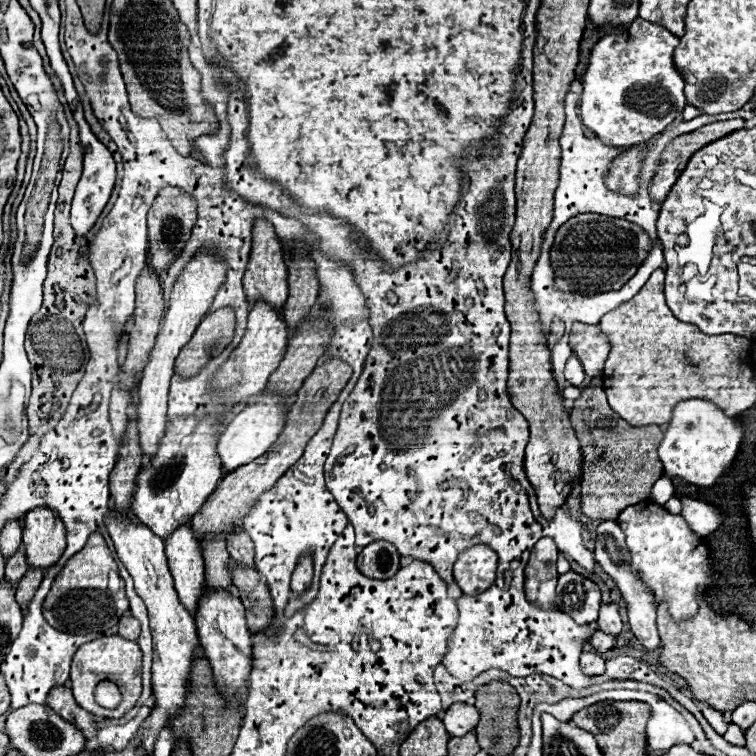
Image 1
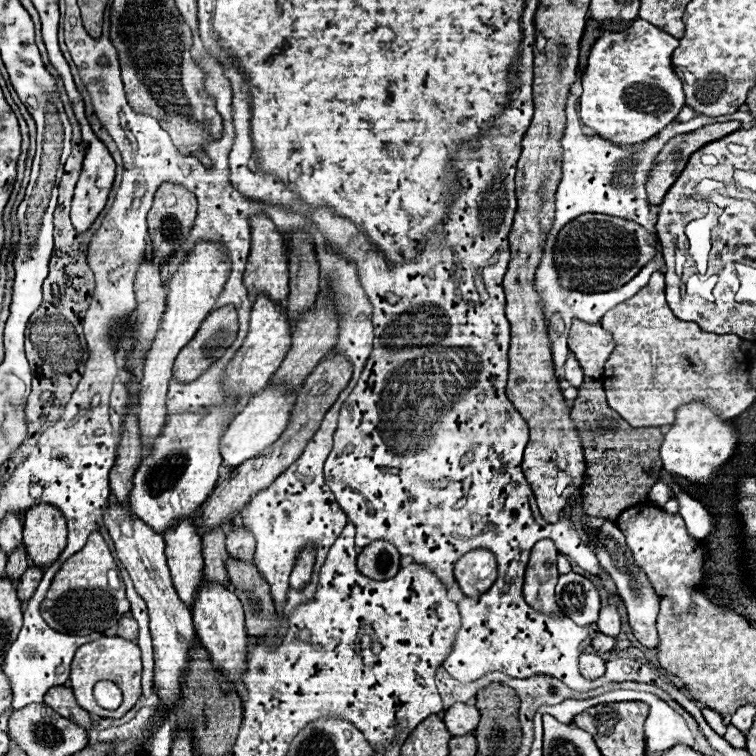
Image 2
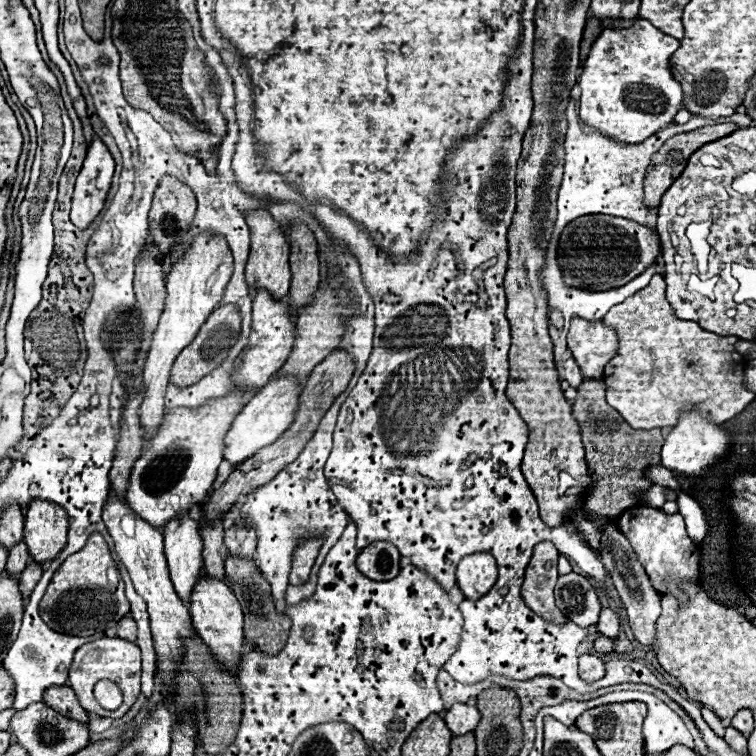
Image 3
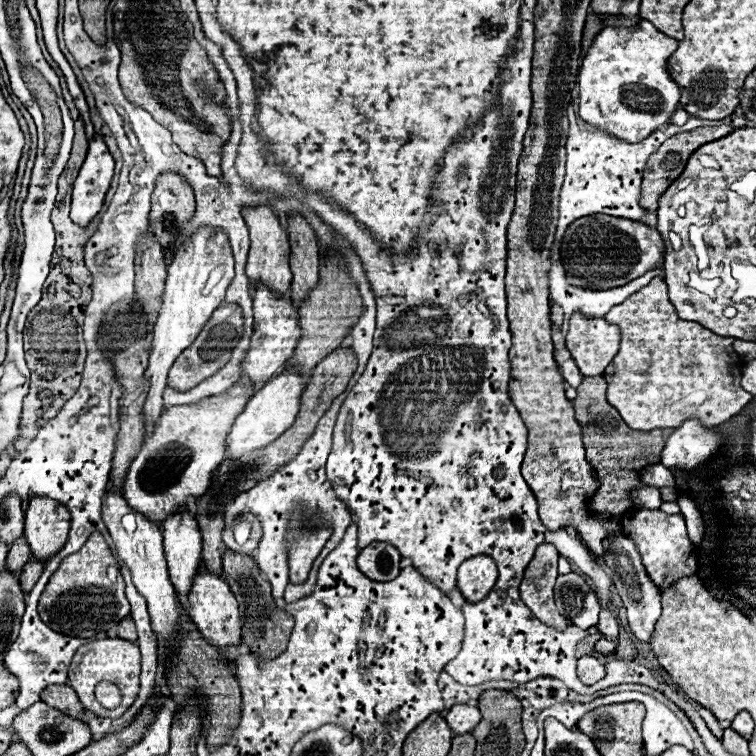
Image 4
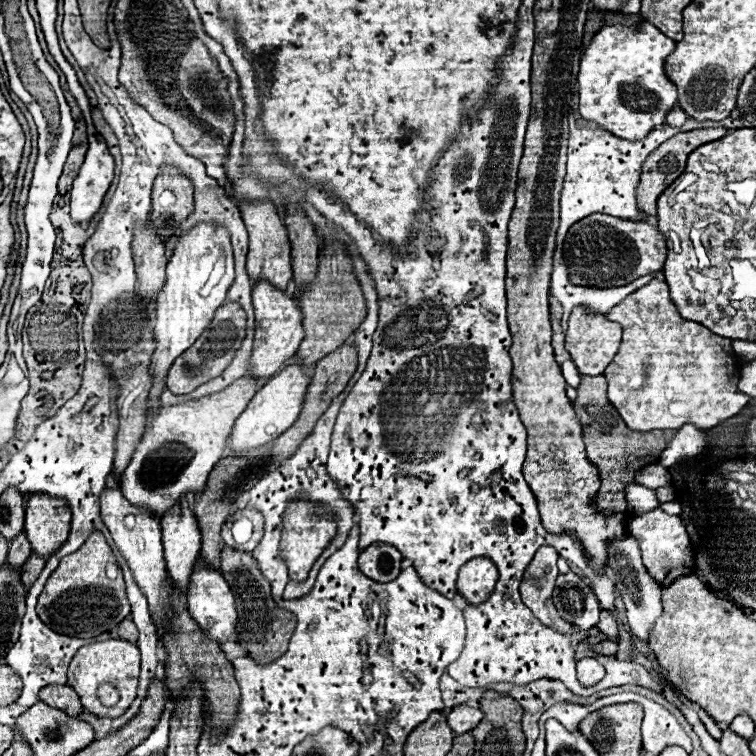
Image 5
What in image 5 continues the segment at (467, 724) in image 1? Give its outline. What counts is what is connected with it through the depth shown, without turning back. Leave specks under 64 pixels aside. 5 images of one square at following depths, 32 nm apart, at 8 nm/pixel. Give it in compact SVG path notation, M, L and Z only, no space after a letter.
M456 706L446 718L448 718L450 728L456 734L466 734L466 732L474 730L482 722L484 714L478 708L472 708L472 706Z

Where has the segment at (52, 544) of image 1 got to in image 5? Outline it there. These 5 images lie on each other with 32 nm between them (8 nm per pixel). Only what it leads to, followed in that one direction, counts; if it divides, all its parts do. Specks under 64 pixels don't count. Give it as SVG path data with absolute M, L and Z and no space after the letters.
M34 494L28 498L24 532L32 550L44 558L60 550L70 534L72 512L64 500Z

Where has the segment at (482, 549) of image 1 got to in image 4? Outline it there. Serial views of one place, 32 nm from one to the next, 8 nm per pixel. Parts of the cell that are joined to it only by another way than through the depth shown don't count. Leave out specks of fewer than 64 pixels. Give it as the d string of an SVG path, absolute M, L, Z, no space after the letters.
M486 554L470 556L458 568L458 588L468 602L482 600L496 584L496 578L496 562Z

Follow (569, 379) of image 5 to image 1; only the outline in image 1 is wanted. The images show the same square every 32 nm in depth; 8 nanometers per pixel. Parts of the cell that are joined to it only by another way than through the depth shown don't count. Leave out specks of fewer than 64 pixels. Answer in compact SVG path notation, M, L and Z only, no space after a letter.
M572 356L568 362L566 362L566 380L572 384L572 386L582 386L582 382L586 380L586 374L584 374L584 368L580 364L580 360L576 356Z

